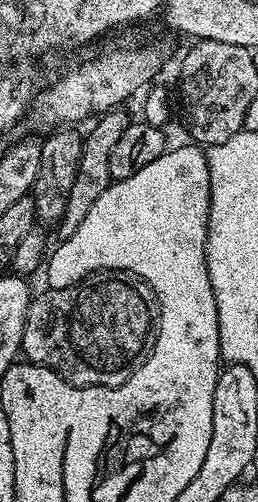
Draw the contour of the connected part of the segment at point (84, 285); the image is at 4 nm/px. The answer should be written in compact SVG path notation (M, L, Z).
M126 270L90 272L84 280L64 288L47 288L36 295L23 319L22 355L32 364L44 364L58 376L64 376L71 384L82 388L109 386L117 388L147 360L155 345L155 333L159 327L159 310L151 286L142 276Z

